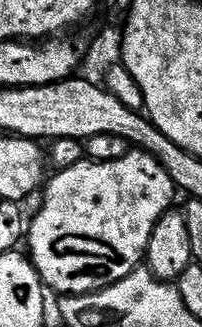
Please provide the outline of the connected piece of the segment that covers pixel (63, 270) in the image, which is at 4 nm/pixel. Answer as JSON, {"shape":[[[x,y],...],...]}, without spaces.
{"shape":[[[138,149],[128,150],[120,159],[105,163],[80,161],[62,168],[56,175],[59,176],[52,183],[50,180],[42,192],[43,204],[35,220],[30,220],[25,247],[48,292],[56,291],[59,297],[93,295],[129,277],[129,273],[144,262],[155,220],[167,214],[172,206],[171,198],[177,195],[177,188],[159,160]]]}

